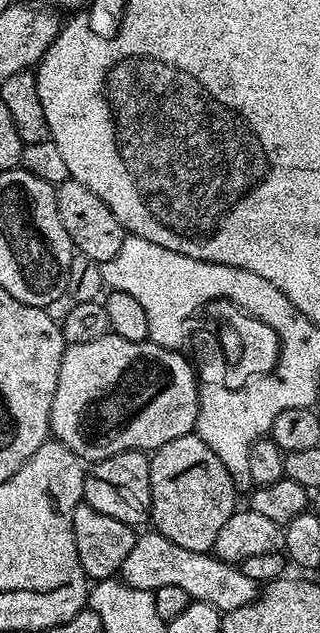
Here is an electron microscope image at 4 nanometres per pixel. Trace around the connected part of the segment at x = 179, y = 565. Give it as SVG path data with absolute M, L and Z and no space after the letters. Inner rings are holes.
M153 529L147 531L147 535L139 534L135 538L132 553L124 557L120 579L129 587L155 591L164 585L177 585L190 595L191 600L212 605L220 613L240 609L258 598L260 585L247 577L241 566L226 563L213 553L184 549Z

